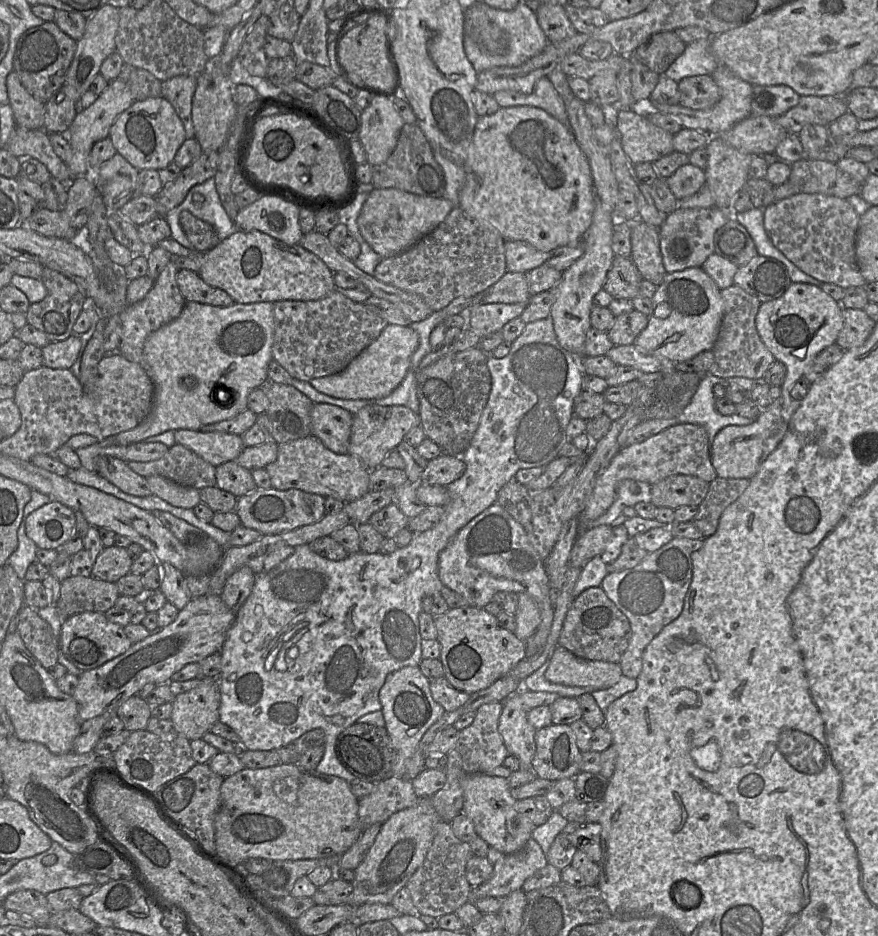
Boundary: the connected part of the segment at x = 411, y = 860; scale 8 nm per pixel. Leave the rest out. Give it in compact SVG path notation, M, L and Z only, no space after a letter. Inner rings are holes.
M418 798L416 805L400 810L381 825L374 843L366 856L354 870L353 891L348 904L358 907L362 904L391 904L393 897L412 874L421 866L431 846L434 826L442 821L435 811L431 798Z

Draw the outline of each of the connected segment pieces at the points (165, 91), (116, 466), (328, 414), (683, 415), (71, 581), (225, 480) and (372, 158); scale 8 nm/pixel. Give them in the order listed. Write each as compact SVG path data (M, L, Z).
M175 76L161 82L161 96L175 109L181 119L186 138L195 138L191 116L192 98L196 89L196 77Z
M99 456L96 458L96 472L127 494L137 497L152 495L147 479L134 472L124 460Z
M314 403L311 409L312 434L331 451L349 453L353 414L328 403Z
M711 374L701 377L696 392L689 404L678 415L678 423L691 423L702 426L708 436L709 450L710 443L713 441L717 432L729 425L744 426L752 423L753 419L745 418L737 413L732 415L722 415L715 408L716 398L712 388L715 384L728 386L725 379L721 379Z
M69 576L61 582L59 599L55 604L62 616L82 612L102 612L115 605L119 596L115 583L93 576Z
M235 460L216 467L216 483L217 487L234 494L237 498L256 489L252 471L242 467Z
M372 97L371 103L361 110L359 140L371 166L384 163L394 151L400 131L405 124L393 100Z

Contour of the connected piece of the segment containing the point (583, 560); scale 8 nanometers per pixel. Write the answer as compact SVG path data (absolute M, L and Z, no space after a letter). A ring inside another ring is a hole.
M610 525L583 529L572 547L570 566L582 569L594 556L601 555L612 529L613 526Z

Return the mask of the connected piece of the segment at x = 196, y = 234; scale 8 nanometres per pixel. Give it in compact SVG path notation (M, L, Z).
M183 210L180 213L179 222L184 234L196 251L208 251L220 242L215 229L189 211Z

